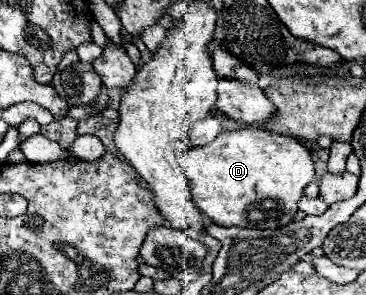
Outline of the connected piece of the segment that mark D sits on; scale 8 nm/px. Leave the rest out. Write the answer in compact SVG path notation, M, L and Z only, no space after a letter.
M240 129L220 133L212 143L192 147L186 151L186 173L190 179L196 207L214 223L224 227L260 227L276 229L290 223L298 211L298 199L304 187L314 179L314 161L310 149L306 149L294 137L268 133L262 129Z

